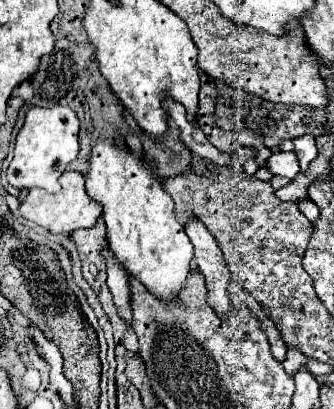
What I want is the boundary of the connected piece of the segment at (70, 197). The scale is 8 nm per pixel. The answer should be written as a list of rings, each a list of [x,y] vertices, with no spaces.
[[[80,172],[62,174],[62,190],[58,194],[48,194],[40,188],[28,192],[26,200],[20,204],[20,216],[30,220],[52,234],[72,234],[78,228],[92,228],[102,214],[102,204],[92,200],[84,188],[84,176]]]

